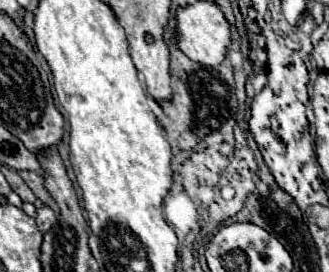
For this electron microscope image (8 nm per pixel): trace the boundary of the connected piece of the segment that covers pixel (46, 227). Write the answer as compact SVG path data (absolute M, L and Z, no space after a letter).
M43 206L43 208L37 210L37 226L39 226L39 230L43 234L51 230L51 226L55 224L55 220L57 220L57 214L49 206Z

